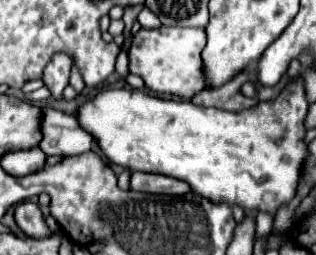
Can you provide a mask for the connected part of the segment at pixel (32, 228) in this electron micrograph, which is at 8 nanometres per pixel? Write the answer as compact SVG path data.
M24 201L20 205L16 205L16 223L18 227L28 235L28 237L34 237L34 239L40 239L40 237L48 237L50 235L50 229L46 227L44 223L44 217L42 217L42 211L36 203L32 201Z

